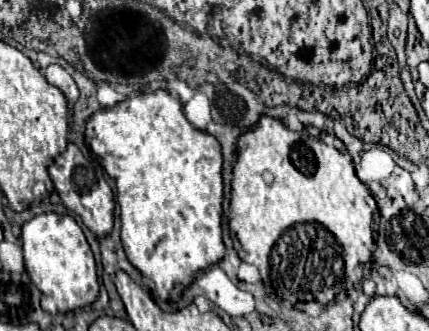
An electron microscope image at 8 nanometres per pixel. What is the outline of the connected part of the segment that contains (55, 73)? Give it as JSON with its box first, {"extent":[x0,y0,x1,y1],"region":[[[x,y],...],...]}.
{"extent":[42,64,78,106],"region":[[[50,64],[48,68],[42,70],[42,74],[44,74],[44,78],[48,80],[48,84],[60,88],[60,90],[66,94],[70,106],[74,106],[74,102],[76,102],[76,98],[78,98],[78,86],[76,86],[76,82],[72,80],[72,76],[70,76],[62,66],[58,66],[58,64]]]}

